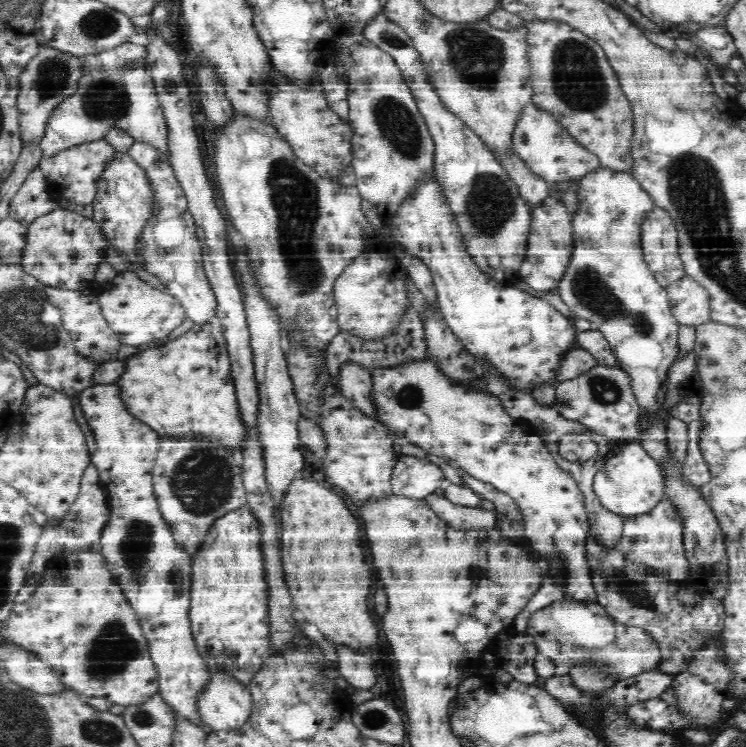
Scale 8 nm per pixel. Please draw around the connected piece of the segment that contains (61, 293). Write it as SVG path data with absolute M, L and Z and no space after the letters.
M50 285L41 288L44 288L42 292L48 301L48 305L60 309L63 328L70 334L70 340L80 356L87 358L96 367L116 360L116 354L122 346L122 341L110 329L109 322L104 318L99 298L96 295L96 288L68 290L64 287Z

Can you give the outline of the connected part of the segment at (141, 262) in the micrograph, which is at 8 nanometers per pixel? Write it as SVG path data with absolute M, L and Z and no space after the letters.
M121 153L114 164L104 172L104 176L98 186L97 195L92 202L93 218L103 228L109 244L114 246L116 254L120 254L122 260L126 260L130 264L130 268L134 268L134 271L126 272L135 273L138 268L146 270L147 259L143 257L143 251L140 249L140 246L142 246L143 234L146 232L147 226L150 225L151 218L158 212L158 207L156 207L158 198L155 198L155 194L156 186L152 183L152 179L148 177L144 167L133 161L128 154Z

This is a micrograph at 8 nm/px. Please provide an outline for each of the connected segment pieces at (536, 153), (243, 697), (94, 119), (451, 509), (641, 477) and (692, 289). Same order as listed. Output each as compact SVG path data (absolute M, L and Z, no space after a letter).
M530 98L520 114L514 136L514 151L543 180L570 181L583 178L600 168L600 159L586 146L580 144L552 113L538 107Z
M213 675L206 692L199 698L203 721L214 731L238 730L247 724L254 706L252 695L232 677Z
M136 60L122 74L109 74L108 72L98 71L88 72L80 80L80 86L76 94L68 97L67 101L60 108L56 108L55 113L52 114L51 121L48 121L47 133L39 146L44 151L45 156L49 157L62 150L103 139L108 130L116 128L125 130L135 140L145 142L154 147L160 153L160 157L164 157L164 161L168 161L171 167L170 134L167 121L150 74L146 72L146 67L142 66L142 61Z
M435 493L424 498L430 508L444 522L456 529L486 529L494 528L496 515L480 507L470 508L450 502L445 495Z
M638 440L627 442L618 452L609 458L597 472L593 484L596 496L609 511L624 518L636 518L651 513L664 498L664 475L660 465L656 464L642 448Z
M684 275L666 287L672 316L680 326L698 327L712 321L711 291L693 276Z

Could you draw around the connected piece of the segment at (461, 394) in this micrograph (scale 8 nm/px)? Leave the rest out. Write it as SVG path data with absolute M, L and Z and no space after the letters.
M428 358L427 361L414 361L405 365L401 364L395 367L376 368L371 369L370 371L372 390L369 391L368 398L372 401L372 416L384 426L388 427L395 436L403 436L404 438L407 438L409 442L416 446L420 446L420 448L422 448L424 452L427 452L427 454L440 456L448 462L448 464L455 466L459 470L461 469L470 472L476 478L479 478L484 482L489 482L496 488L502 490L502 492L509 494L518 505L523 521L524 534L526 534L526 538L530 538L532 548L538 550L546 560L557 558L557 560L565 560L565 562L568 562L568 568L570 570L570 580L568 580L568 600L576 600L576 602L598 602L598 592L594 590L594 584L592 584L592 582L594 582L594 580L592 580L592 570L590 570L592 566L587 560L587 542L590 537L591 523L587 513L587 503L585 502L584 491L580 490L579 482L575 479L574 475L570 474L568 471L562 470L562 468L556 465L552 455L550 455L548 449L546 449L546 445L543 442L540 433L532 426L519 422L504 413L504 409L502 409L502 405L498 405L496 397L470 391L468 388L455 384L450 379L446 378L442 373L438 372L436 365L434 365L434 362L430 361L430 358Z

